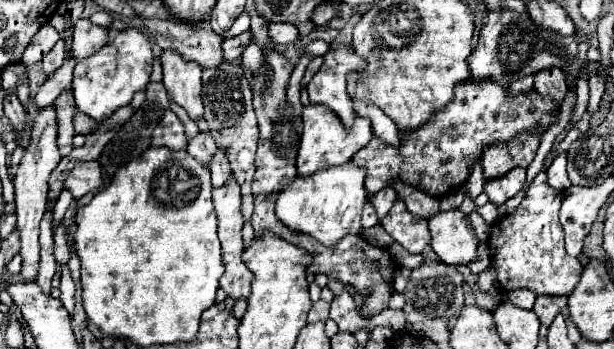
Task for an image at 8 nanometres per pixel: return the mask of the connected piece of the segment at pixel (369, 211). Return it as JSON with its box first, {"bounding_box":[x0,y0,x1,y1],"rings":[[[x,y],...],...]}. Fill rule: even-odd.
{"bounding_box":[362,201,378,229],"rings":[[[368,201],[368,203],[364,205],[364,213],[362,213],[362,227],[364,227],[364,229],[370,229],[370,227],[374,227],[374,225],[378,225],[376,209],[374,209],[372,203]]]}

